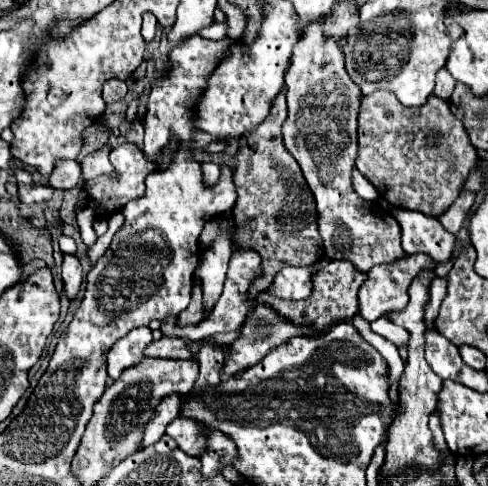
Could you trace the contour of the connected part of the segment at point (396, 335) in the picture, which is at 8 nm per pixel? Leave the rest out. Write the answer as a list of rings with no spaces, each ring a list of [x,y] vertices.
[[[384,314],[384,318],[380,318],[380,320],[374,320],[374,322],[372,322],[372,330],[374,330],[376,334],[384,336],[386,340],[394,342],[398,348],[402,348],[402,346],[408,342],[406,330],[402,330],[402,328],[396,326],[394,322],[390,322],[388,314]]]

